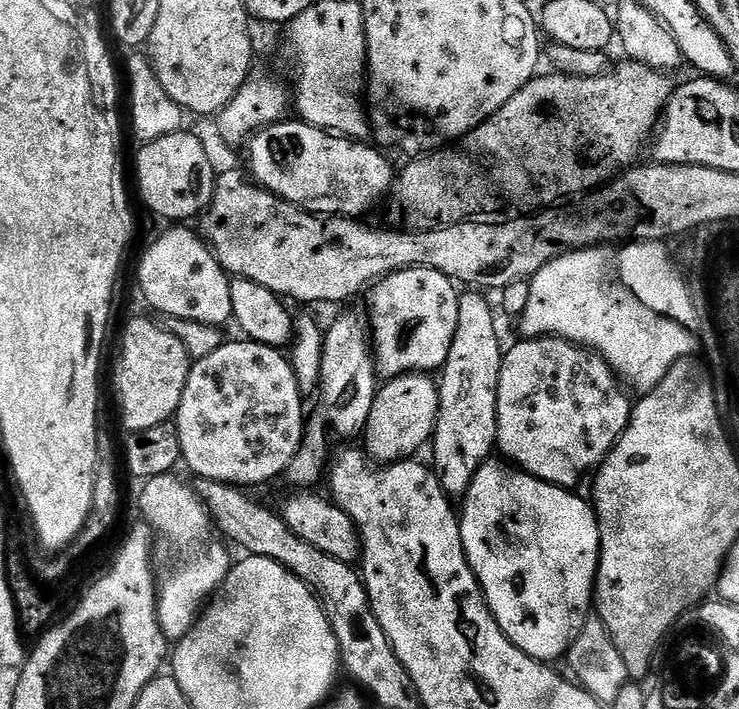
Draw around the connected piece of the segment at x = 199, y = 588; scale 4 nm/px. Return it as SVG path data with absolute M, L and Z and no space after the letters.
M167 472L143 481L141 488L144 489L140 492L140 512L145 516L141 517L146 521L154 537L155 559L159 563L160 560L164 563L164 573L161 571L158 576L156 617L160 628L164 631L164 637L170 642L178 642L192 629L192 625L196 623L206 601L223 584L228 573L232 571L234 563L234 557L228 553L229 545L223 539L216 540L215 534L212 533L214 521L208 515L208 507L200 500L195 487L176 475Z

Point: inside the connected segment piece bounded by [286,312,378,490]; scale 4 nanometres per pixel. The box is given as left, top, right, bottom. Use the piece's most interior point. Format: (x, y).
(348, 378)

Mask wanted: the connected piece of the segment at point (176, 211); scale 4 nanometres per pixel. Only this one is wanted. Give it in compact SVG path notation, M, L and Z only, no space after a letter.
M181 130L166 134L157 140L141 143L138 149L136 184L140 187L141 198L154 215L172 220L168 222L192 222L212 205L218 168L212 165L207 146L194 133Z

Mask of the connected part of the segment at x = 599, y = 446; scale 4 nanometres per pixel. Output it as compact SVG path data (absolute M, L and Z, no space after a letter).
M561 336L520 338L512 349L505 351L498 378L496 447L499 455L534 478L559 488L579 489L580 479L587 472L595 473L626 430L634 403L628 395L629 389L620 377L591 348L571 344Z

